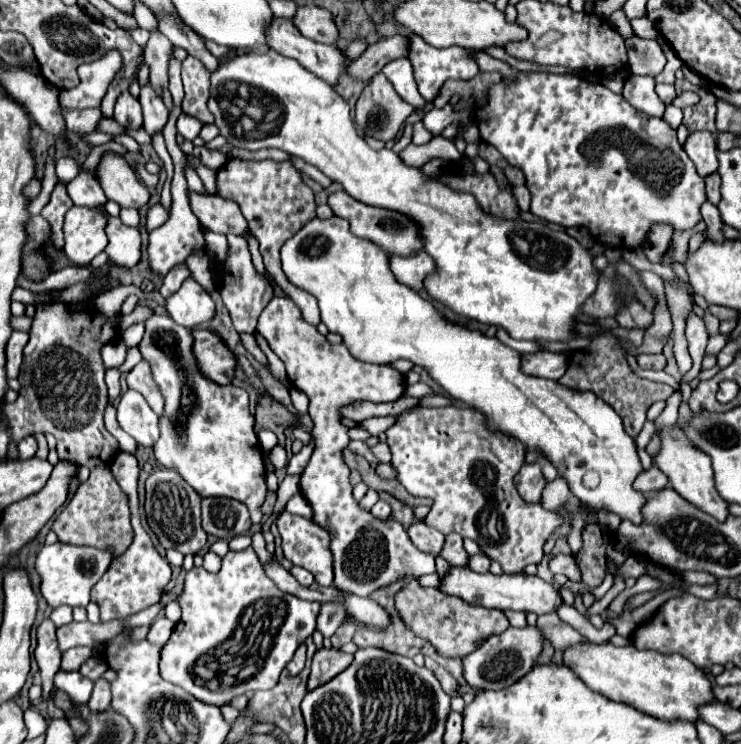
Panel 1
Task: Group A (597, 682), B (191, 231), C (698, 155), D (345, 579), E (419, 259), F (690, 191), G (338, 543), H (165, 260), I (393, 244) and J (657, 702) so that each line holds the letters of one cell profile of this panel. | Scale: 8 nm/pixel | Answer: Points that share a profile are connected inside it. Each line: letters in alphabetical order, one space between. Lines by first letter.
A J
B H
C
D G
E
F
I

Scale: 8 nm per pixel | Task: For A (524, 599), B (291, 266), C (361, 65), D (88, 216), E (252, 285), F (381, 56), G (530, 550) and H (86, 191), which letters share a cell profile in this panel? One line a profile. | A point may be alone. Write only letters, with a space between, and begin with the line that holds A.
A
B
C F
D
E
G
H

